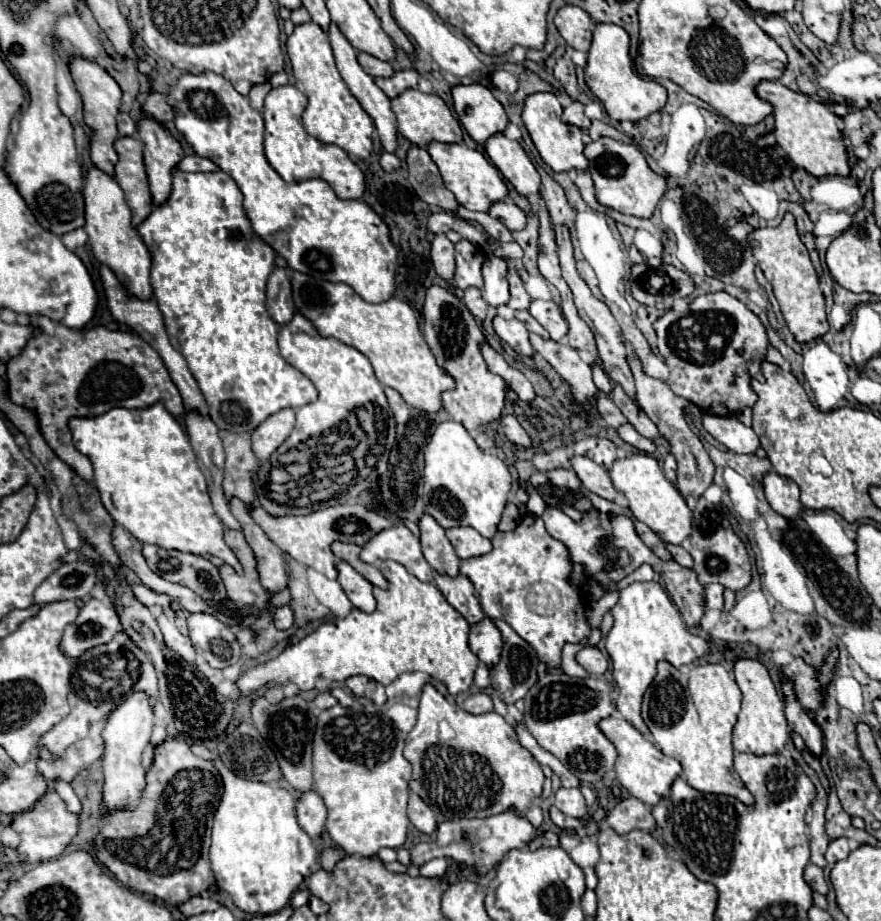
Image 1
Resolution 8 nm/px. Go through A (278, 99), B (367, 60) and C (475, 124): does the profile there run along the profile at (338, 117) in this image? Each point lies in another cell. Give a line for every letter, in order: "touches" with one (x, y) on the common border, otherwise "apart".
A: touches (311, 134)
B: apart
C: apart

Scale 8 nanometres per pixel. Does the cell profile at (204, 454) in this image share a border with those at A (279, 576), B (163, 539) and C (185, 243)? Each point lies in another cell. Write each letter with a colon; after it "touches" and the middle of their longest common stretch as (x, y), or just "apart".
A: touches (234, 516)
B: touches (203, 475)
C: touches (213, 422)

